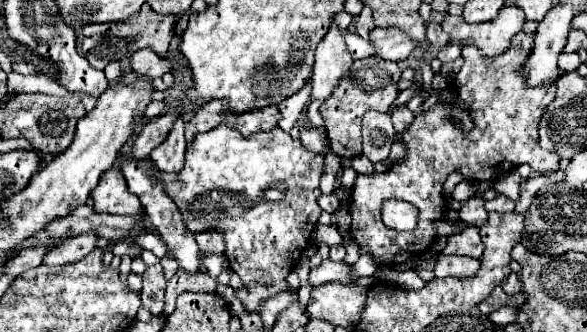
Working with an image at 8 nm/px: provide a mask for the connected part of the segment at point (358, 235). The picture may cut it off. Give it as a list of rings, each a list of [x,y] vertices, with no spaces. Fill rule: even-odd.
[[[525,32],[515,34],[507,52],[503,52],[503,56],[495,56],[495,58],[483,56],[481,50],[475,46],[463,46],[463,52],[461,52],[463,66],[461,66],[457,80],[455,80],[457,96],[453,98],[453,102],[471,114],[475,128],[469,134],[463,134],[461,128],[447,122],[447,116],[449,116],[447,108],[431,108],[429,112],[417,114],[415,120],[411,122],[411,126],[403,134],[397,134],[403,142],[407,142],[407,150],[409,150],[407,156],[399,164],[393,164],[387,172],[379,172],[373,176],[363,176],[363,174],[357,176],[353,192],[351,192],[351,206],[349,206],[349,212],[353,218],[351,236],[359,244],[361,252],[373,254],[373,258],[379,266],[391,266],[393,256],[399,250],[407,250],[413,254],[423,254],[429,250],[429,246],[435,240],[435,230],[433,230],[431,222],[437,218],[443,218],[443,212],[445,212],[441,188],[453,170],[459,168],[467,180],[491,180],[491,182],[503,178],[509,170],[513,170],[515,166],[521,166],[525,162],[537,172],[557,170],[559,156],[555,152],[547,152],[539,146],[539,132],[537,132],[537,124],[539,124],[543,110],[555,98],[555,84],[533,90],[519,78],[519,68],[525,64],[527,54],[531,52],[531,46],[533,46],[533,34],[525,34]],[[391,198],[405,200],[405,202],[411,202],[417,206],[419,222],[417,222],[417,228],[413,232],[397,232],[397,230],[391,230],[383,224],[381,208],[383,208],[383,202],[391,200]]]

